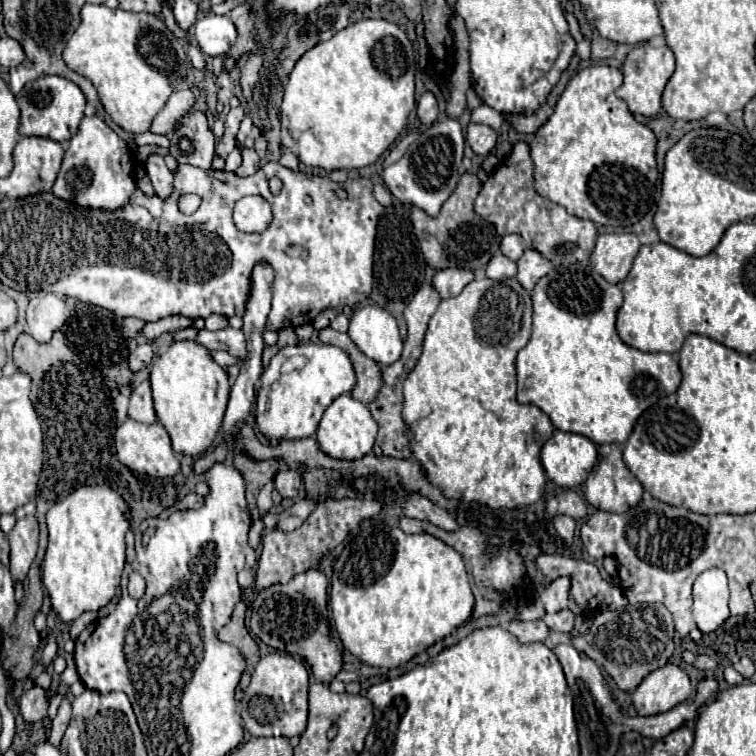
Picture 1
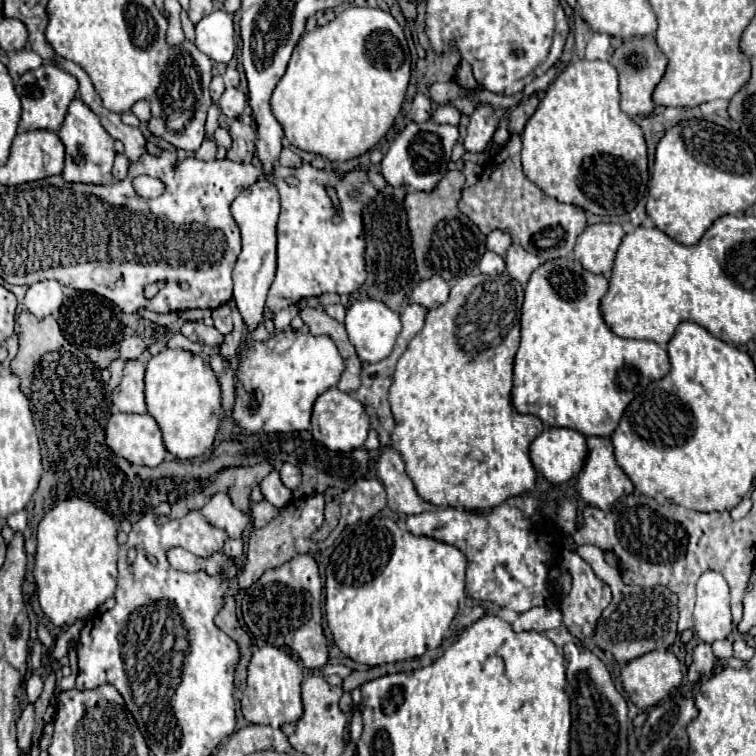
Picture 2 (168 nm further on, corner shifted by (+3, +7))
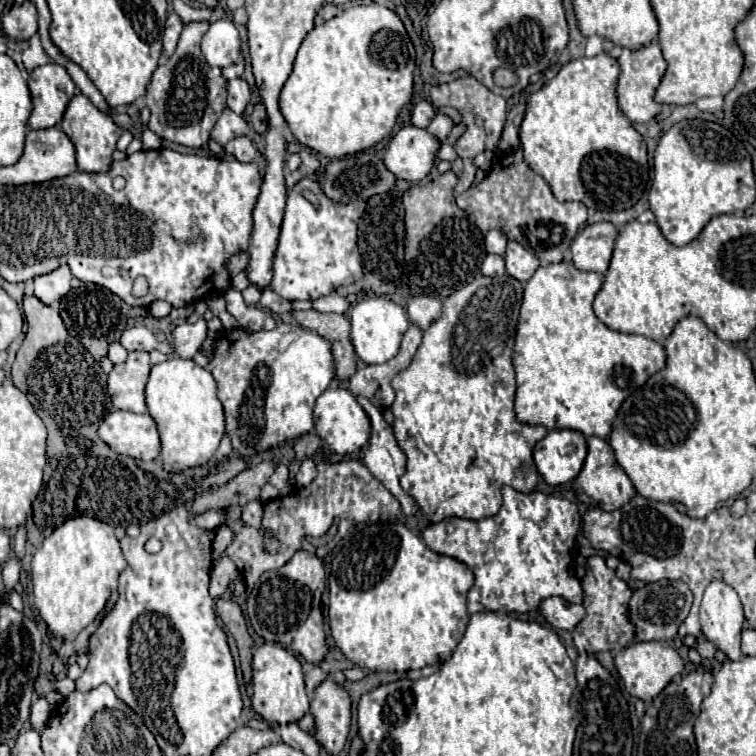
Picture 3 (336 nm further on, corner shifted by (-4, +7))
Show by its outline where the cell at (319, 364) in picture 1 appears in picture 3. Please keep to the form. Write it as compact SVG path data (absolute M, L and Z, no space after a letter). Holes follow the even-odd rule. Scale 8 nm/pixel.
M278 324L274 330L266 332L246 332L242 328L222 332L222 344L216 342L216 350L208 370L218 382L218 398L226 414L226 432L232 438L232 446L242 456L252 456L254 452L268 450L286 440L296 440L298 436L314 428L314 402L328 388L334 378L334 354L330 340L318 336L300 326Z

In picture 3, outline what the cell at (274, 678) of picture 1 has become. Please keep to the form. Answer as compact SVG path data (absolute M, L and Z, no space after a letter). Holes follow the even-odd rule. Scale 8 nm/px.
M265 642L253 651L252 671L252 708L266 722L272 720L278 724L298 722L310 710L304 686L304 672L298 658L290 650L276 642Z

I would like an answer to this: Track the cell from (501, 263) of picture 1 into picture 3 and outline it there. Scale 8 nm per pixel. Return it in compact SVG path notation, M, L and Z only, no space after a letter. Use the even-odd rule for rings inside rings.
M488 254L482 262L482 272L486 276L502 276L506 274L506 264L504 264L504 258L498 256L498 254Z

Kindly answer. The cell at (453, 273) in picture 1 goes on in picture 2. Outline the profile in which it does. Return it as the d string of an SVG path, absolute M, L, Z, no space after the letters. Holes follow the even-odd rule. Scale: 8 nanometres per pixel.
M431 276L429 280L423 280L409 296L411 304L425 306L427 310L437 308L439 304L445 304L449 298L449 284L439 276Z

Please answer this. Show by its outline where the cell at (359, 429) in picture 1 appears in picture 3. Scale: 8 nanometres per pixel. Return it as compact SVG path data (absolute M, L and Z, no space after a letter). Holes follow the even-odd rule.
M328 388L318 396L314 406L314 428L336 454L358 452L370 438L370 418L346 388Z

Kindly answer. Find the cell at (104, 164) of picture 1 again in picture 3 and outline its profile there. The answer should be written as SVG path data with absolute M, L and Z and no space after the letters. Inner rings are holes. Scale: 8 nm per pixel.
M76 94L74 100L68 104L62 120L62 130L76 148L80 172L98 174L98 172L108 172L112 168L112 152L116 150L116 140L120 138L122 130L112 122L108 114L100 112L84 94Z

